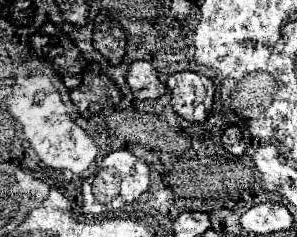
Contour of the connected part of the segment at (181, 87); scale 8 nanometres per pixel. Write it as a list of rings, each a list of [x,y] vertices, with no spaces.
[[[180,71],[168,77],[168,89],[172,91],[174,111],[184,119],[190,121],[198,105],[204,105],[206,111],[212,111],[214,83],[208,77],[194,71]]]

